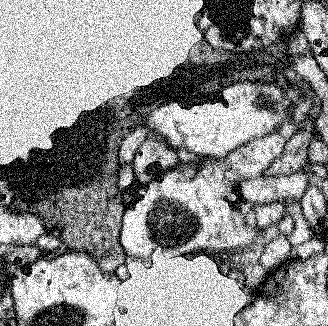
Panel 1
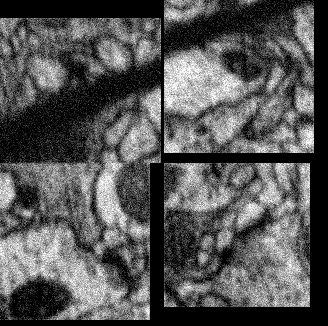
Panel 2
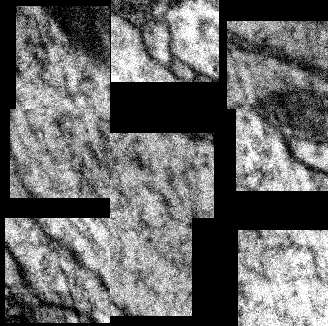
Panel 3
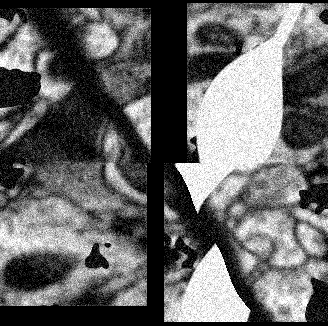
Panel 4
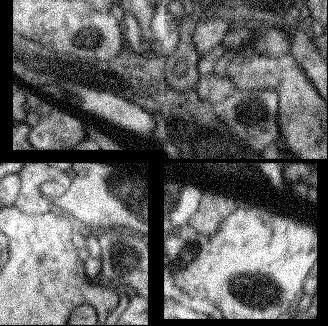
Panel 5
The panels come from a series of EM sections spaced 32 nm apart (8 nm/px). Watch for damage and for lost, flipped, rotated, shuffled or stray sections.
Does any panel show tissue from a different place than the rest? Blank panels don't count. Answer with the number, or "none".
3

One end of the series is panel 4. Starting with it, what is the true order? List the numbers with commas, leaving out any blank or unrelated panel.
4, 5, 2, 1

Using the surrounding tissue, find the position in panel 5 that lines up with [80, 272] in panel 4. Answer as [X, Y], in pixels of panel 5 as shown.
[223, 293]

